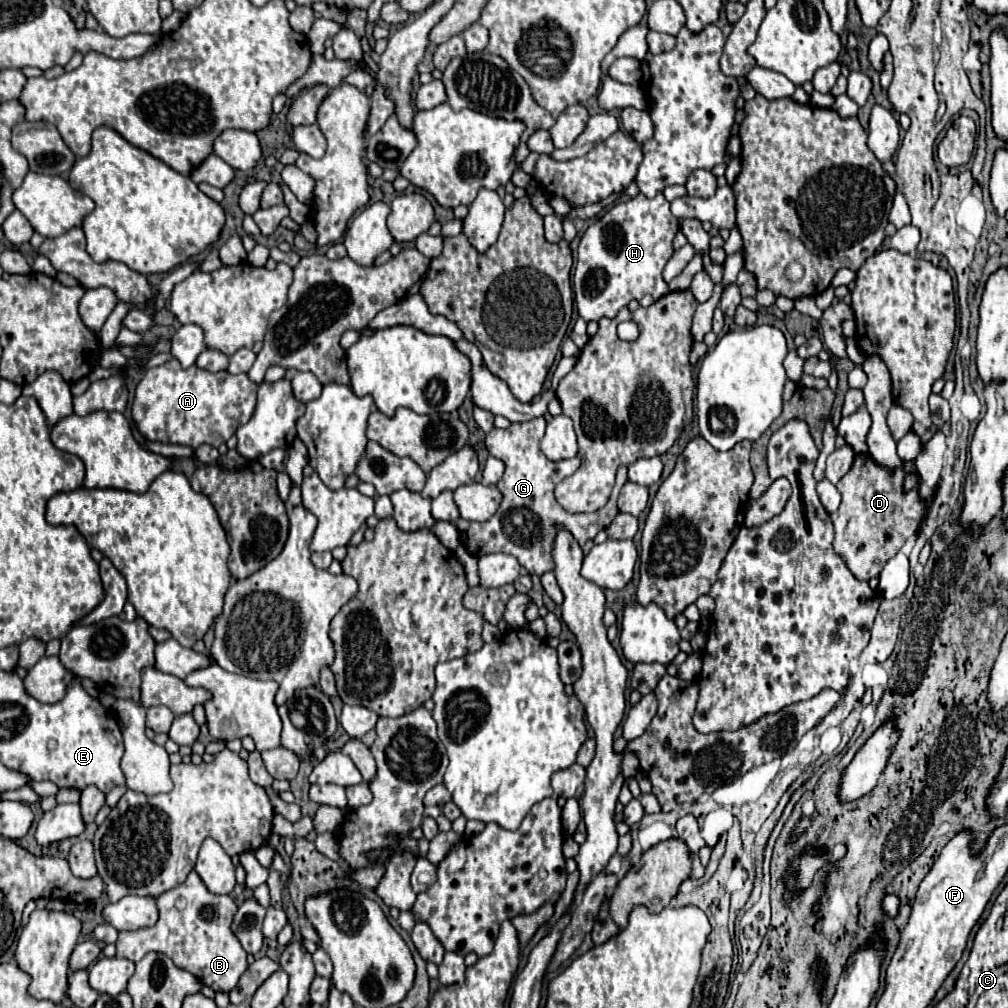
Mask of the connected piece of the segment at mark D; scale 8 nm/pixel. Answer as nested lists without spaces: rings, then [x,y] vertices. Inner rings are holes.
[[[867,453],[855,455],[855,461],[849,473],[837,483],[837,489],[843,497],[839,509],[831,513],[831,521],[835,525],[833,549],[843,557],[849,571],[861,579],[869,581],[877,577],[883,565],[899,553],[905,541],[921,529],[921,521],[927,515],[929,501],[919,497],[921,477],[917,485],[909,491],[903,489],[903,481],[907,473],[915,473],[915,459],[905,461],[903,467],[883,467],[871,459]]]

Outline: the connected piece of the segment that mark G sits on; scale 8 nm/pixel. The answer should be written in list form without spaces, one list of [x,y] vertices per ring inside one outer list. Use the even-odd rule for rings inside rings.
[[[531,419],[525,423],[513,423],[507,429],[497,429],[493,427],[487,437],[485,437],[485,447],[489,455],[501,459],[505,463],[505,475],[497,483],[503,501],[497,509],[497,513],[485,521],[485,523],[475,523],[475,521],[463,521],[457,519],[455,527],[461,535],[461,543],[467,547],[467,551],[475,557],[487,555],[487,553],[509,553],[517,557],[517,561],[531,573],[531,575],[543,575],[545,571],[553,569],[551,563],[551,527],[553,523],[561,523],[567,527],[583,545],[587,539],[593,539],[603,527],[607,527],[613,517],[619,513],[617,509],[617,495],[621,487],[627,483],[627,467],[621,465],[617,469],[617,483],[613,489],[613,495],[609,497],[607,505],[597,511],[597,513],[579,513],[571,515],[567,513],[553,495],[553,489],[563,477],[571,475],[579,467],[579,457],[575,459],[565,459],[565,461],[549,461],[541,449],[539,443],[545,433],[545,419]]]

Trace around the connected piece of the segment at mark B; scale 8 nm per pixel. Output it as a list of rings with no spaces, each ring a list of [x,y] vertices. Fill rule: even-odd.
[[[195,871],[175,889],[155,897],[155,903],[159,909],[157,923],[137,931],[121,931],[117,939],[117,957],[137,963],[149,951],[165,953],[177,967],[189,971],[213,991],[229,993],[247,969],[247,953],[231,933],[231,919],[237,911],[237,903],[229,895],[211,893]]]

